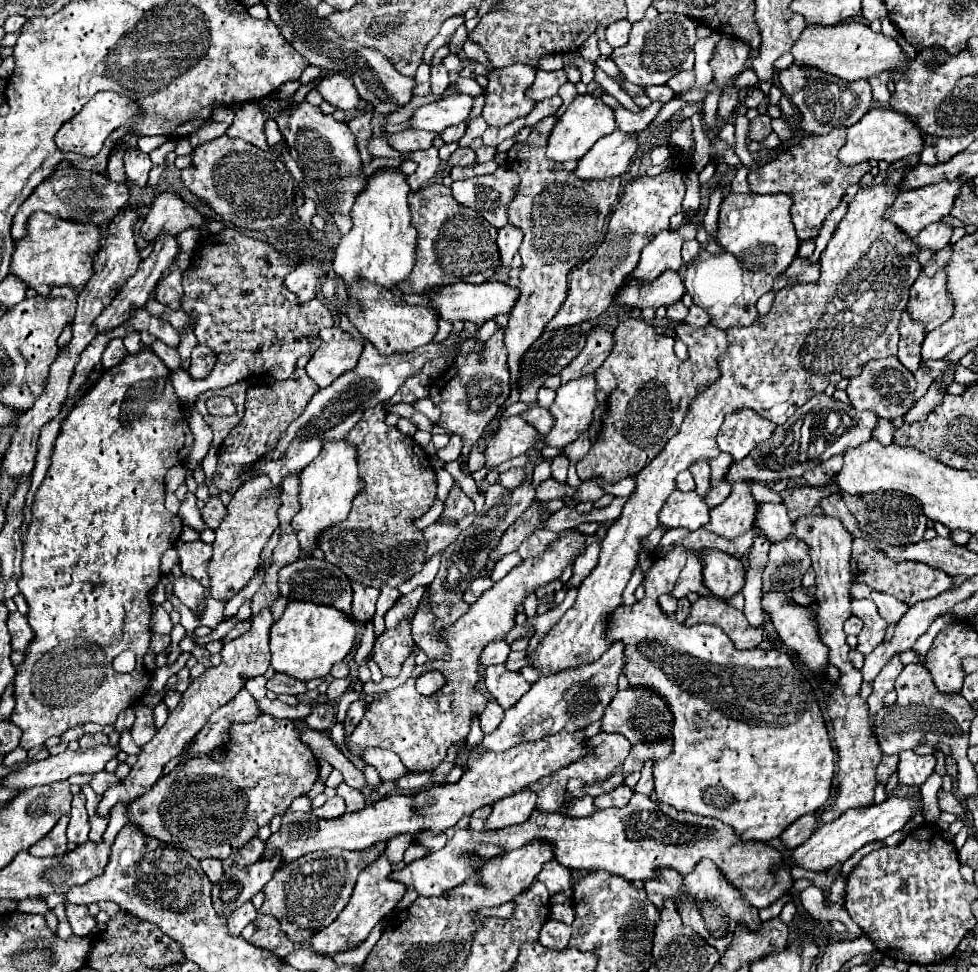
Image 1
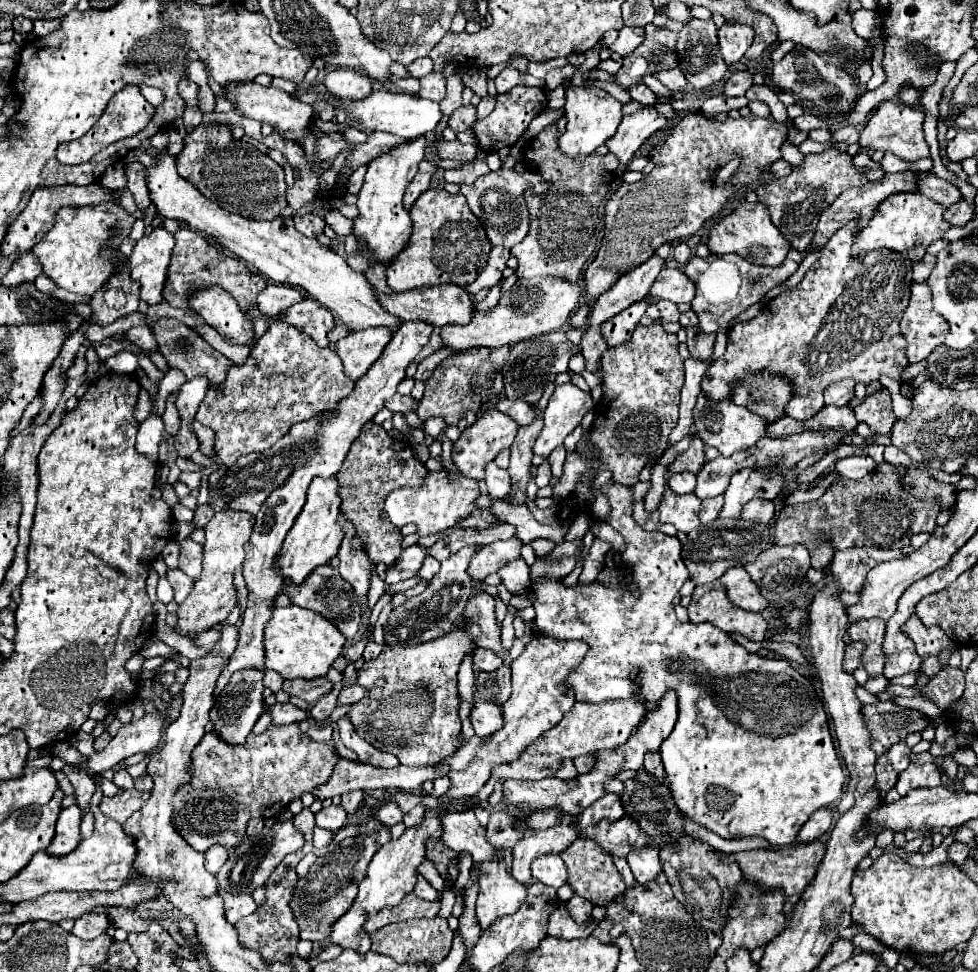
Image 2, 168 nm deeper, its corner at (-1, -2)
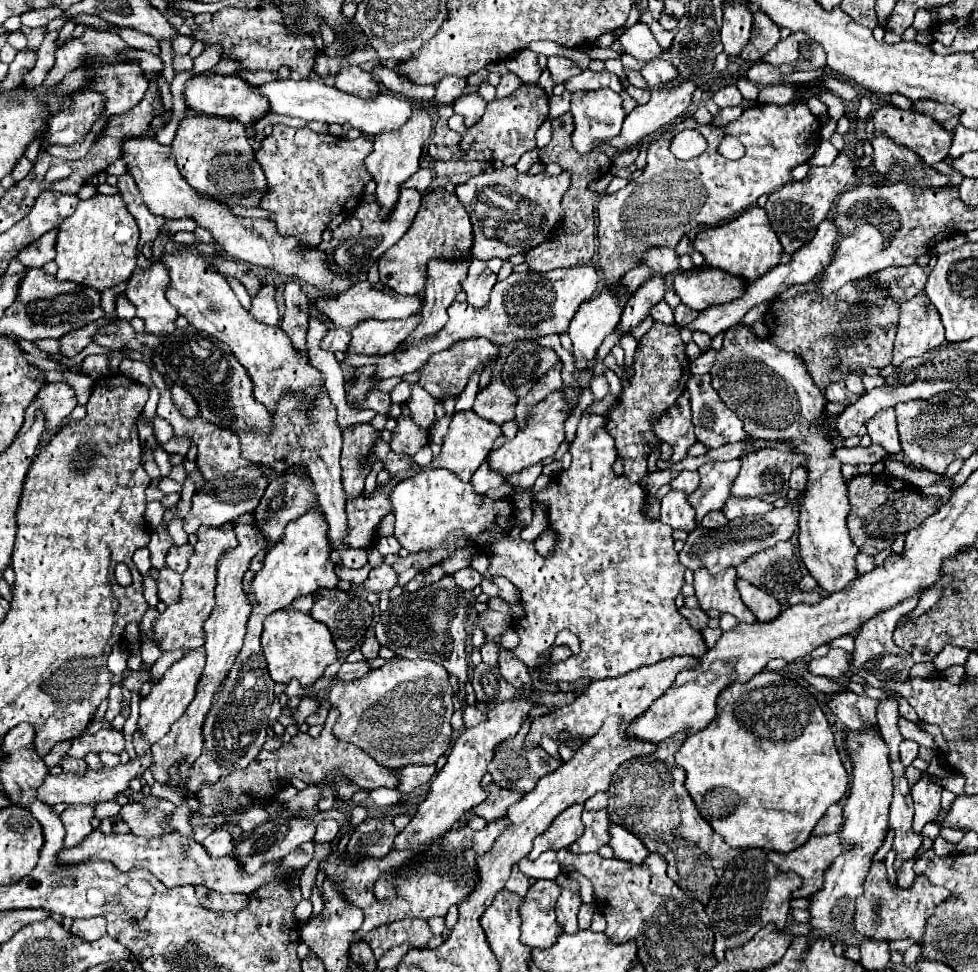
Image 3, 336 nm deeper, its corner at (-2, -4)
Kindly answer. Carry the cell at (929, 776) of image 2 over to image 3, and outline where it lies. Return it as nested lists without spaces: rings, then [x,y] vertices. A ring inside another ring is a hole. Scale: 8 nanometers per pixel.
[[[921,777],[915,787],[911,789],[915,801],[915,817],[913,817],[913,831],[921,835],[925,823],[937,821],[941,813],[941,785],[933,777]]]

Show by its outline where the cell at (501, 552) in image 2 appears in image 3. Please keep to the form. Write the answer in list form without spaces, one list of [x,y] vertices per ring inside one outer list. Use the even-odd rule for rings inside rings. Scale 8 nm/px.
[[[471,567],[459,569],[459,571],[453,573],[451,577],[455,579],[457,587],[463,589],[463,591],[471,591],[471,589],[475,589],[475,587],[481,583],[481,579],[483,579],[483,575],[479,575],[479,573],[477,573],[475,569],[471,569]]]

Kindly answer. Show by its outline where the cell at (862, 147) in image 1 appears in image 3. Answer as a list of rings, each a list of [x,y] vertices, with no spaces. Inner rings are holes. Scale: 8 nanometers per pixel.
[[[885,105],[873,113],[873,123],[875,123],[877,131],[887,133],[899,145],[905,145],[911,151],[915,151],[923,159],[923,163],[927,163],[927,165],[935,165],[949,155],[953,133],[949,133],[941,123],[937,123],[931,117],[923,117],[921,113],[903,111],[903,109],[897,109],[895,105]]]

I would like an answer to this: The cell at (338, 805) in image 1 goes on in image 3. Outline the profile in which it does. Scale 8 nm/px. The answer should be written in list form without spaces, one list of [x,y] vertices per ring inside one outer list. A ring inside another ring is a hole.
[[[333,819],[321,821],[317,825],[317,833],[313,835],[313,843],[331,843],[339,831],[339,825]]]

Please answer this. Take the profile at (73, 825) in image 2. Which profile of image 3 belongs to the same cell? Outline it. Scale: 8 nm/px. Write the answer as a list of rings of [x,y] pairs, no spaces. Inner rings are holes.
[[[71,805],[61,813],[61,821],[67,829],[65,847],[79,845],[93,831],[91,819],[93,819],[91,805]]]

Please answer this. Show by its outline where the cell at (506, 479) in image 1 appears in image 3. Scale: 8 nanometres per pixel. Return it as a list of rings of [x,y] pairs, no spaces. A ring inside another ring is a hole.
[[[483,463],[483,465],[475,471],[475,475],[473,475],[473,479],[471,479],[471,485],[473,485],[475,493],[485,495],[489,489],[499,487],[503,481],[505,481],[503,477],[491,473],[491,469],[487,469],[487,463]]]

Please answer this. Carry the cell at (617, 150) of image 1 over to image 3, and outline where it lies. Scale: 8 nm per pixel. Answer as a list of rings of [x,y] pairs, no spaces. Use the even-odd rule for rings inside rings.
[[[689,79],[681,81],[679,85],[673,85],[673,87],[653,89],[649,103],[635,107],[625,117],[621,133],[605,143],[613,145],[619,151],[633,147],[645,135],[663,127],[663,123],[669,123],[669,121],[681,117],[681,113],[685,113],[689,109],[695,89],[697,89],[695,81],[689,81]]]

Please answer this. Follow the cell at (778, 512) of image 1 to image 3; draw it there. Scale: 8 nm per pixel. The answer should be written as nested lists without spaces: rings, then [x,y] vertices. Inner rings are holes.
[[[729,497],[725,501],[723,513],[731,521],[731,519],[737,519],[737,517],[767,513],[771,509],[773,509],[773,505],[767,503],[767,501],[759,501],[759,499],[751,499],[751,497],[745,497],[745,499],[741,499],[741,497]]]

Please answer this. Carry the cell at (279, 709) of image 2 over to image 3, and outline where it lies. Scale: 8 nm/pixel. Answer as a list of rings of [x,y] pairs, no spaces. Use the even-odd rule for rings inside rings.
[[[303,697],[301,699],[301,705],[299,705],[299,709],[295,709],[293,711],[293,717],[299,721],[299,723],[303,723],[309,715],[313,715],[313,713],[317,713],[317,709],[321,707],[321,703],[315,699],[315,697]]]

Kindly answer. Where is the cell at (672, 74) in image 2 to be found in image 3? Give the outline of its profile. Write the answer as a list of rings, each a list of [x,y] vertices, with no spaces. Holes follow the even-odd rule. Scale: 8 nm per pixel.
[[[663,59],[649,61],[639,73],[643,75],[643,79],[647,81],[647,85],[651,89],[669,85],[669,83],[673,83],[677,79],[677,67],[673,67],[669,61],[663,61]]]

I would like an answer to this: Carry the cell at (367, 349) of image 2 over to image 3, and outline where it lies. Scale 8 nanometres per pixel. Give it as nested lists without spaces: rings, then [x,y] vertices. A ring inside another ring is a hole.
[[[419,311],[403,321],[367,319],[351,331],[353,339],[349,351],[363,355],[387,355],[395,351],[395,345],[403,343],[419,323],[421,323]]]

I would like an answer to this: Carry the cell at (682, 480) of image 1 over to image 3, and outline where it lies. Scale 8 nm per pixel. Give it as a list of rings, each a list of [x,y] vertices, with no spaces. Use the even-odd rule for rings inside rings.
[[[681,471],[673,481],[671,481],[673,489],[679,489],[683,493],[691,493],[699,487],[699,473],[697,471]]]

